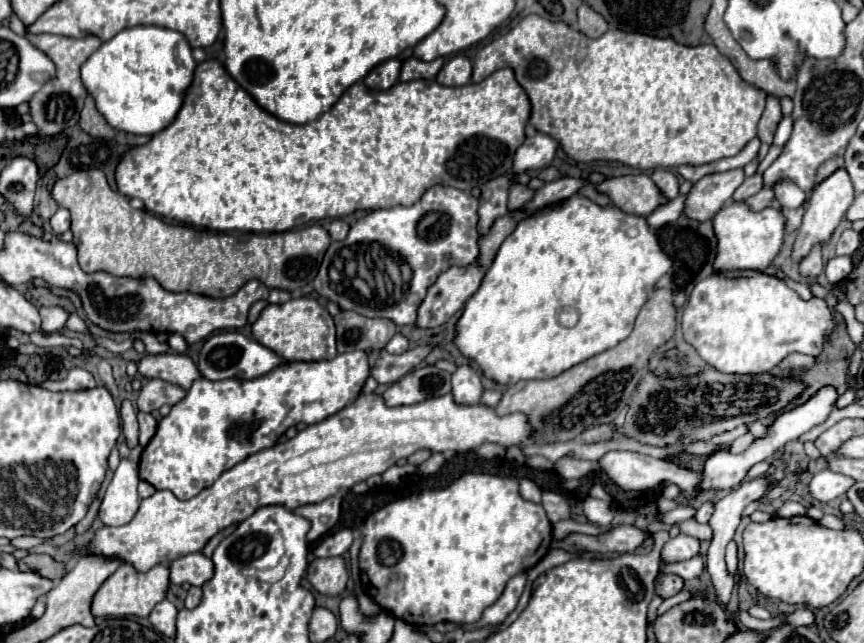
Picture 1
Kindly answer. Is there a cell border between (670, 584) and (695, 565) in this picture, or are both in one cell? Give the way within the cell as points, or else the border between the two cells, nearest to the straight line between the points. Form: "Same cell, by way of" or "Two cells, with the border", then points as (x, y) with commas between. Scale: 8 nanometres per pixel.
Two cells, with the border (660, 574), (675, 574), (681, 576), (684, 581)

